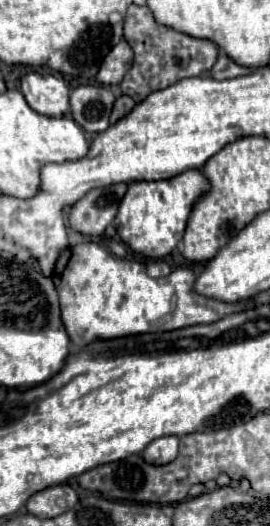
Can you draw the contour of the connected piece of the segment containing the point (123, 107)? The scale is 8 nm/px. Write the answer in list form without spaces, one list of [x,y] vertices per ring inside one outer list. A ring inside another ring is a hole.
[[[119,96],[117,100],[115,100],[115,106],[113,106],[113,112],[111,112],[111,124],[115,124],[119,118],[123,118],[125,114],[129,114],[131,110],[133,110],[133,106],[135,106],[135,102],[131,100],[131,98],[127,98],[127,96]]]

